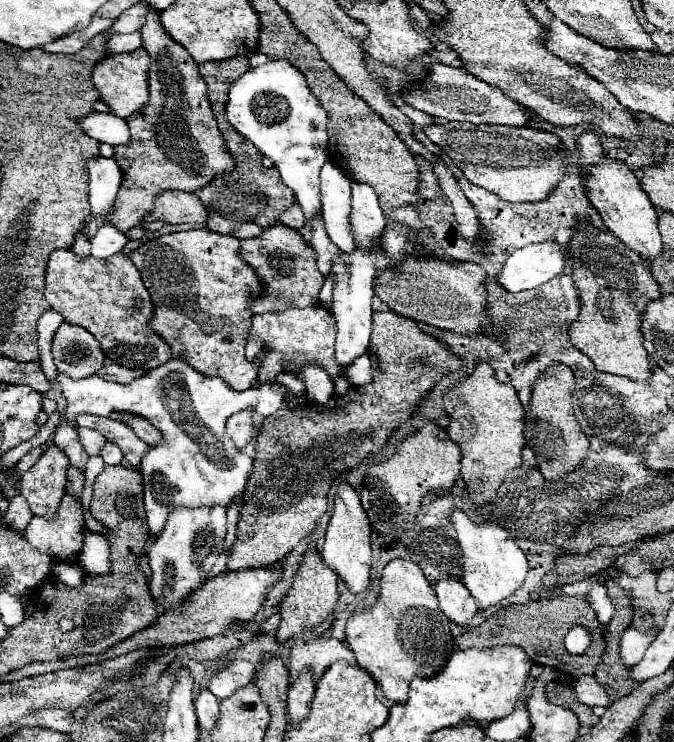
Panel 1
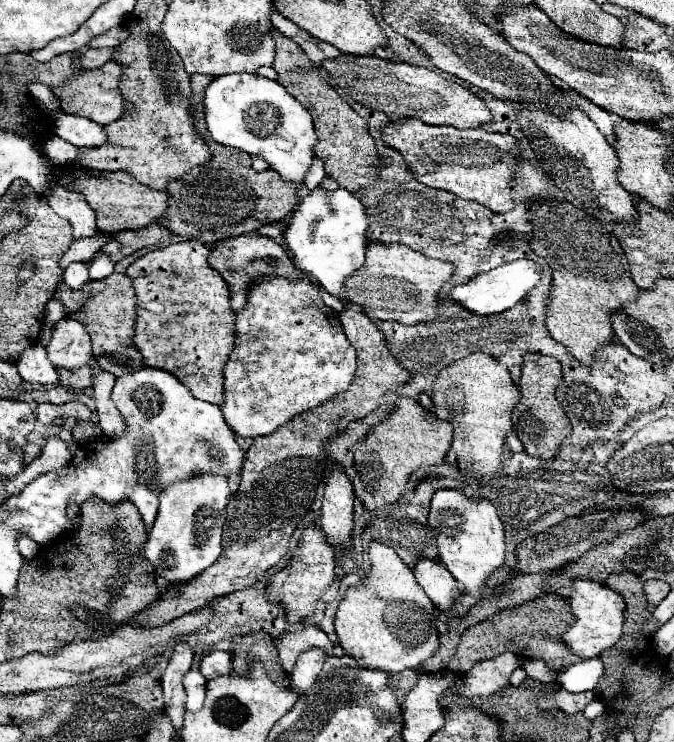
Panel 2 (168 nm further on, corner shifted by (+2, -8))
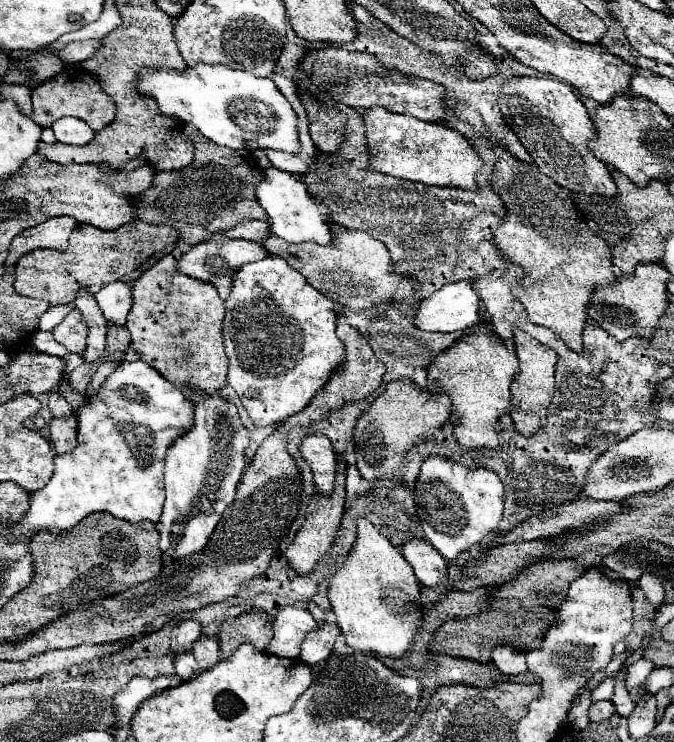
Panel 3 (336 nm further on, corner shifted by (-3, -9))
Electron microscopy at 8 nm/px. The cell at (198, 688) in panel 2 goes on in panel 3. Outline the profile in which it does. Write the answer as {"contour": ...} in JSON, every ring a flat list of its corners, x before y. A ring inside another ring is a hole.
{"contour":[[176,653,174,655,174,669,176,669,176,675,180,675,186,681,200,673,200,667,196,665,196,659,190,653]]}

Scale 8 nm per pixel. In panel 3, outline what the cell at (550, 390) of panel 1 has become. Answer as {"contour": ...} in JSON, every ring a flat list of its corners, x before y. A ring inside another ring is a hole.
{"contour":[[520,329,514,335,514,343,516,343,516,353,518,353,518,361,520,361,520,371,510,389,510,393,512,393,510,417,516,425,516,429,528,437,528,435,534,435,546,423,548,405,554,395,556,353,552,353,552,349,548,349,548,347,542,347,536,339,528,337,528,333,524,333]]}

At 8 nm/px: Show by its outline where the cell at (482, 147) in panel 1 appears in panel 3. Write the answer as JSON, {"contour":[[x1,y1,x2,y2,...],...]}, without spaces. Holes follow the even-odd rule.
{"contour":[[384,107,364,109,362,123,370,155,370,171,378,171,408,181,420,181,424,185,476,189,474,175,482,167,482,159,460,133,444,125,424,123,416,117,390,113]]}

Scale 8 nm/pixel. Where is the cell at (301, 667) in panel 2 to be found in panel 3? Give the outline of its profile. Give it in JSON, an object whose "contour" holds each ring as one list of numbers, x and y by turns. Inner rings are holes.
{"contour":[[318,621,316,631,310,631,302,643,302,651,300,651,300,659,306,665,316,665,324,659,328,659,332,645,336,641,336,637,340,635,340,629,336,623,332,621]]}

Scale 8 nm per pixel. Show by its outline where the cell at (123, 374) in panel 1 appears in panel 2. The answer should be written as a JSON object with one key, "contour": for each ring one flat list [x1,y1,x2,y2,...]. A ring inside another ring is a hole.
{"contour":[[83,366,77,368,75,372,67,372,67,370,57,370,61,376,61,384,63,386,73,386,73,388,91,388,93,386,93,374,91,374,91,366]]}

